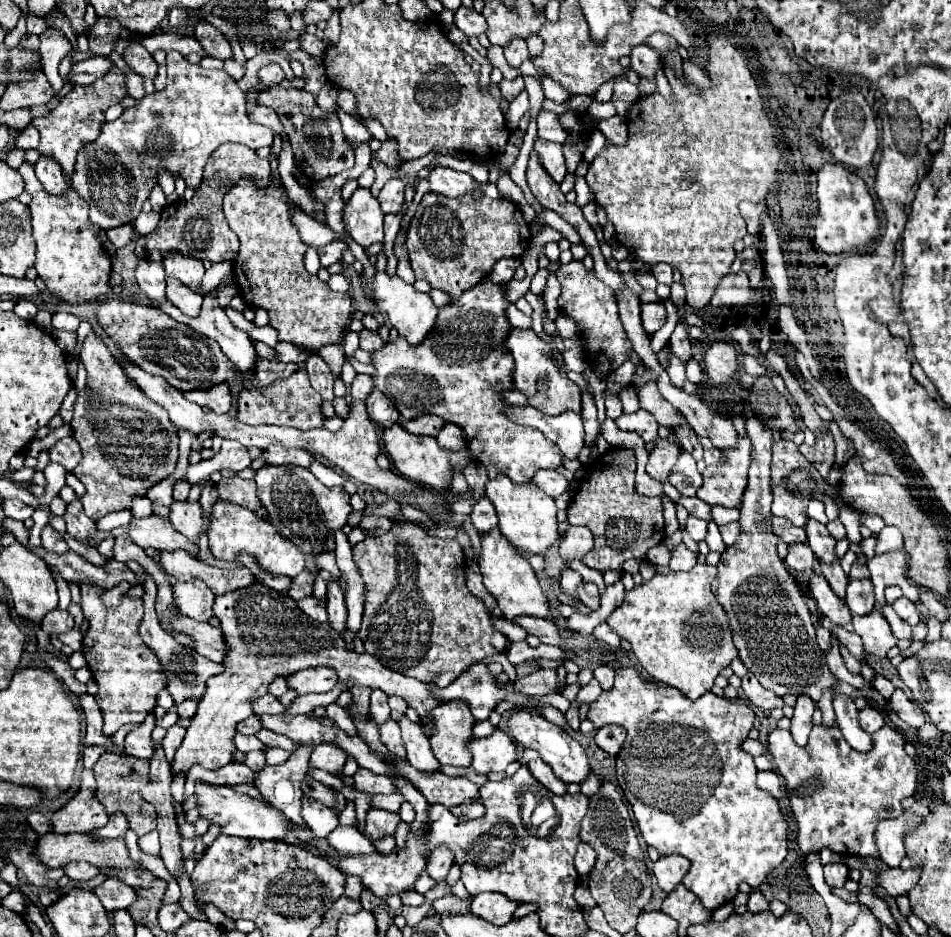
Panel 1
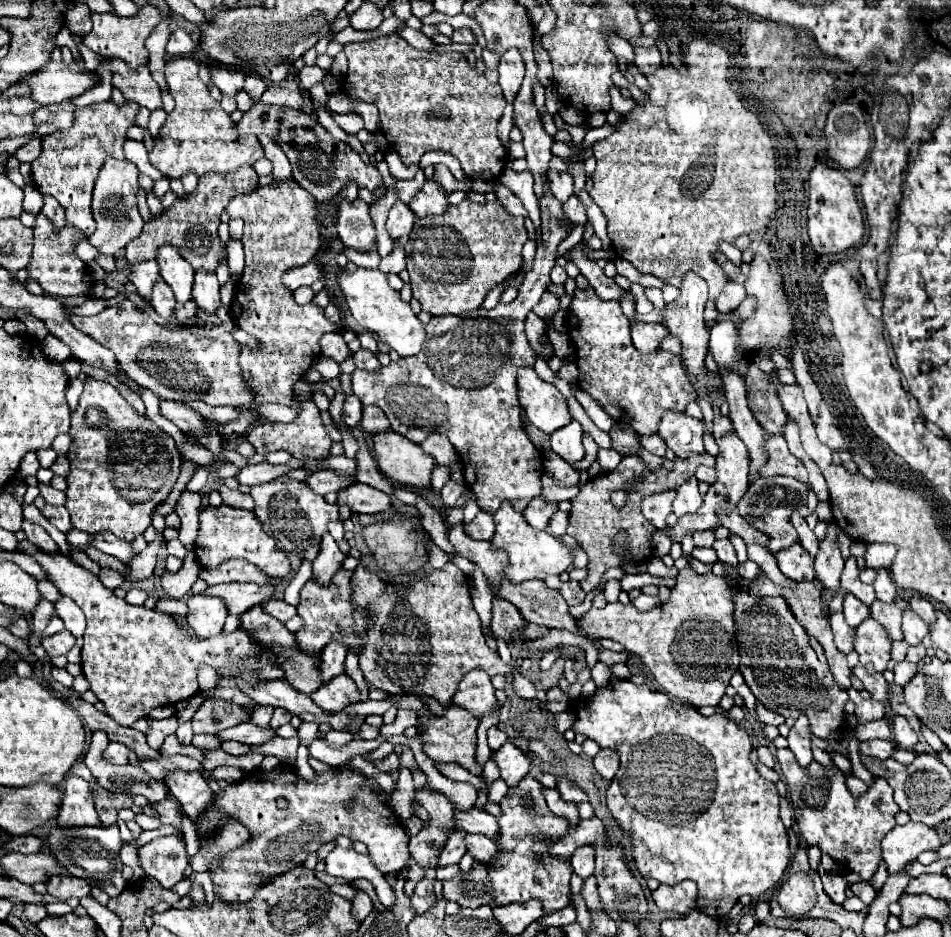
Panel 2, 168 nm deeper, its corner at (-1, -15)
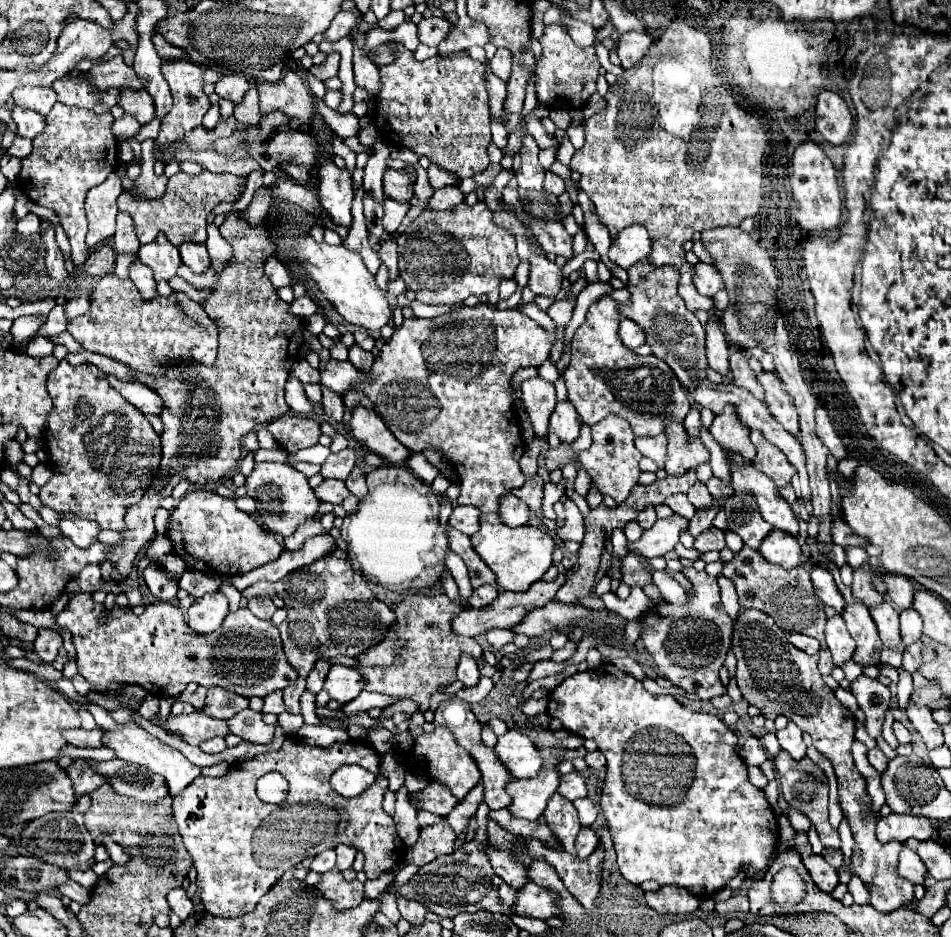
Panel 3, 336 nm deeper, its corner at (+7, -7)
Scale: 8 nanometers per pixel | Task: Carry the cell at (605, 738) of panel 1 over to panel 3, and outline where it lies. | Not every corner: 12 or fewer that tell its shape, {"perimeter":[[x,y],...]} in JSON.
{"perimeter":[[600,750],[588,752],[584,760],[590,768],[602,770],[606,758]]}

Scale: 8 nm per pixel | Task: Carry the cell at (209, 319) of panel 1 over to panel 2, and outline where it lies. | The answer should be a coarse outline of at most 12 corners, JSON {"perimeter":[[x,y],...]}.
{"perimeter":[[196,272],[192,298],[210,316],[220,308],[214,274]]}

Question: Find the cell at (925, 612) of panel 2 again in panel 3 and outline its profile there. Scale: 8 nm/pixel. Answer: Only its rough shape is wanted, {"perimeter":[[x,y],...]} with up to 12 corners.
{"perimeter":[[880,572],[886,600],[898,610],[912,606],[914,586],[900,574]]}

